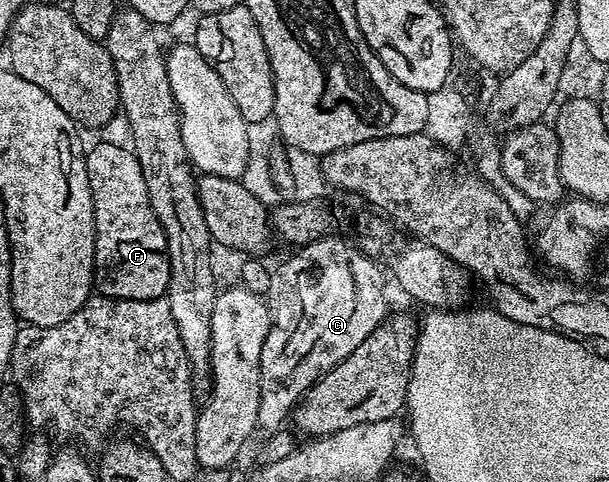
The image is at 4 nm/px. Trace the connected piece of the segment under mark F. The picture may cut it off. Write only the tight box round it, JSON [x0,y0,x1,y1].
[85,141,168,299]

